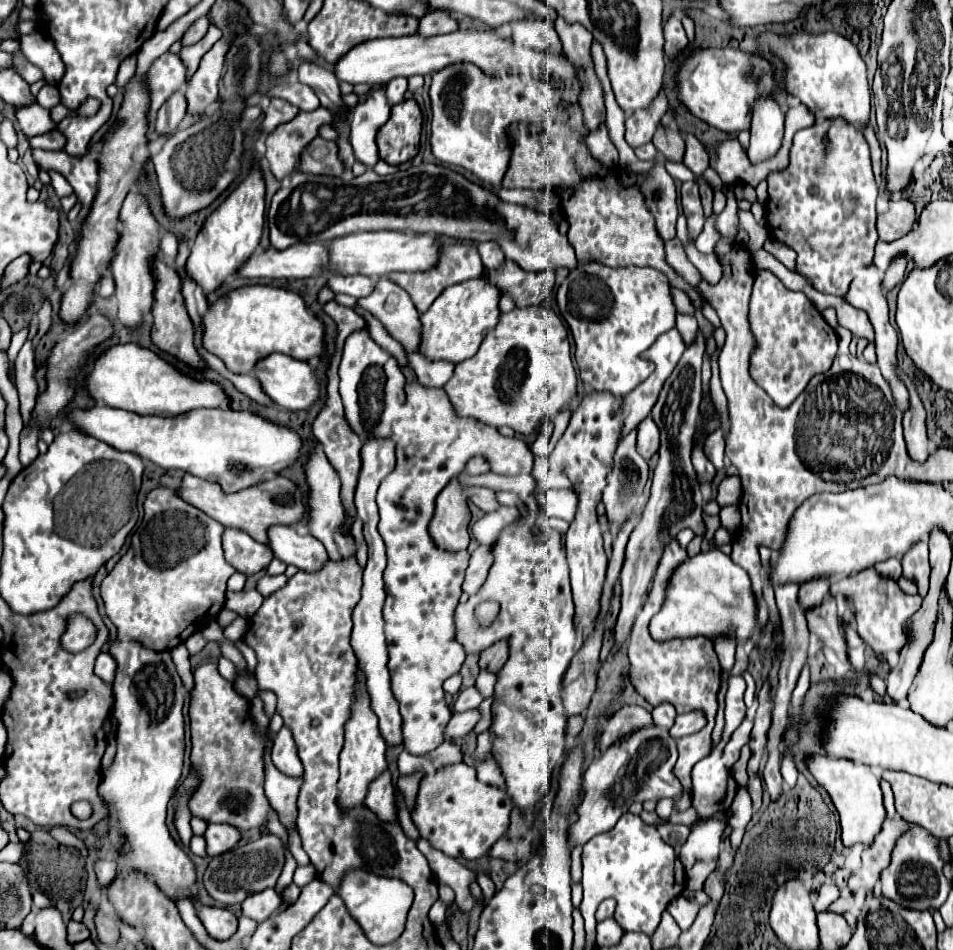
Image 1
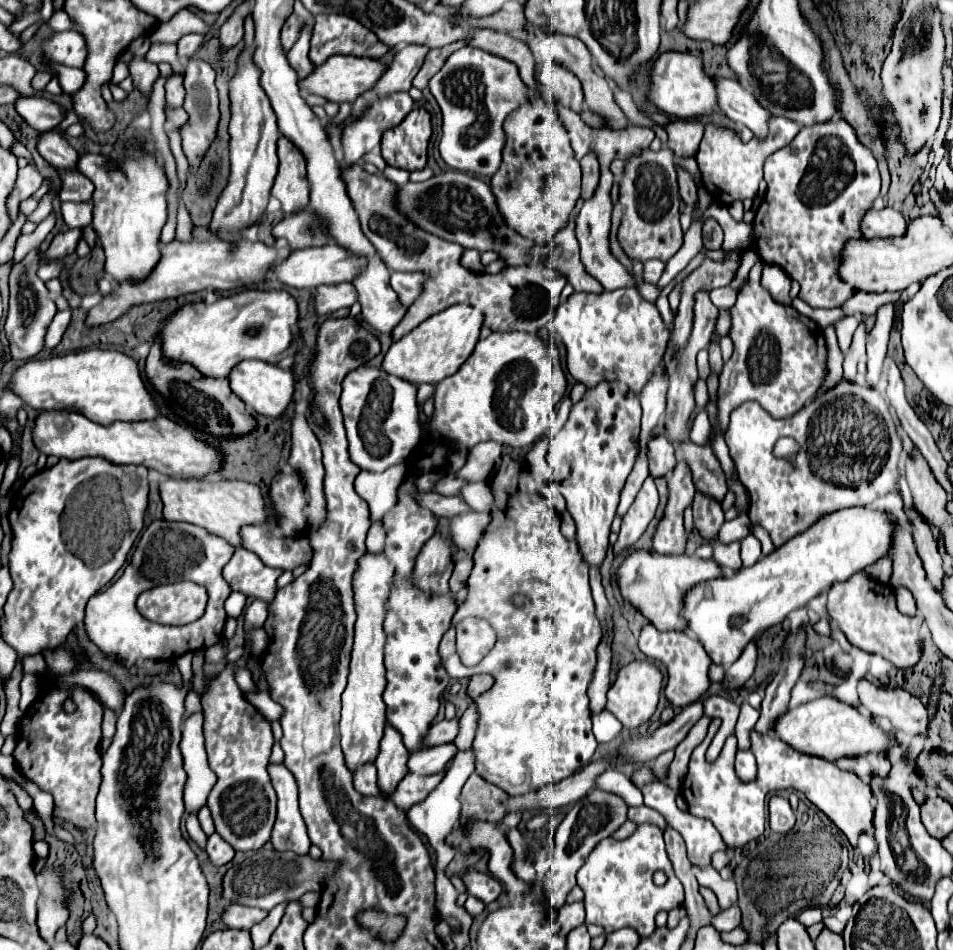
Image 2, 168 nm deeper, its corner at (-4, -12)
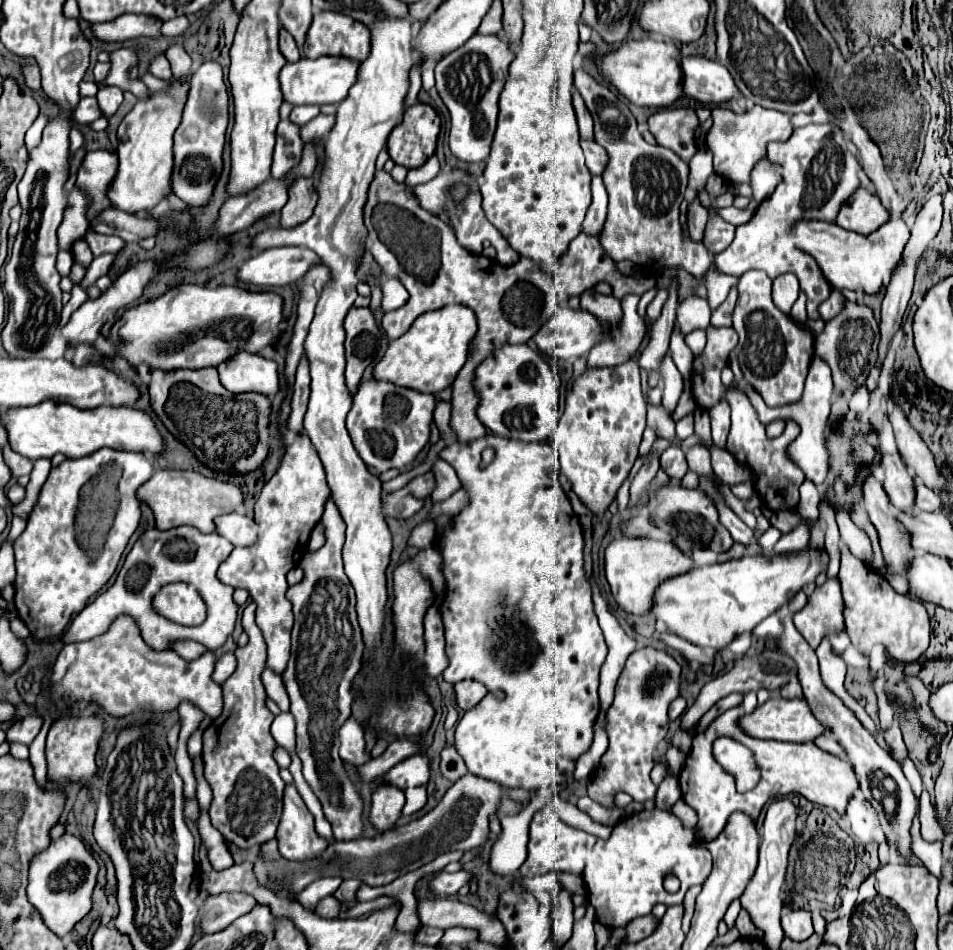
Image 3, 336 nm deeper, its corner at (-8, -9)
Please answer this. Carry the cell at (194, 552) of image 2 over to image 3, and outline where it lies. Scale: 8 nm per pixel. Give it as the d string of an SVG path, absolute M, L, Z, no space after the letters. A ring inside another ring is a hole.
M181 525L167 531L159 531L159 529L145 531L135 541L129 555L125 557L125 563L117 573L115 583L105 593L97 595L81 613L73 617L71 625L61 635L61 641L75 643L75 641L87 641L97 635L103 635L109 629L111 621L117 615L125 613L137 621L141 629L141 637L151 649L167 649L169 641L175 639L191 639L205 645L211 651L219 649L225 643L225 639L233 633L233 625L239 609L237 603L233 601L235 589L223 585L215 577L217 567L225 561L225 557L229 557L231 549L233 545L227 539L219 537L217 533L201 533L199 529L189 525ZM167 583L191 583L193 587L197 587L201 599L207 605L207 619L201 625L181 627L157 615L157 611L153 609L153 597L157 593L157 585L167 585Z

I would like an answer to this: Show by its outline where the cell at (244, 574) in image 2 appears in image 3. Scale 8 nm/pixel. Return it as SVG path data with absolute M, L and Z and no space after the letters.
M299 433L287 447L281 467L265 483L254 506L254 520L257 521L257 541L249 547L235 547L231 555L219 565L217 579L231 587L247 589L251 599L257 603L257 625L263 631L267 643L267 667L277 675L283 675L291 655L291 627L293 611L285 597L287 581L285 573L293 569L305 553L301 537L309 537L313 527L319 523L325 503L329 497L329 485L323 477L323 465L307 433Z

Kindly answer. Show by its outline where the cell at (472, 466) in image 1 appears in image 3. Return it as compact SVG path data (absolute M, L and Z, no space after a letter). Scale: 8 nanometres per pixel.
M431 473L417 475L417 477L411 479L405 487L409 489L409 493L411 493L413 497L417 497L417 499L425 499L425 497L431 495L431 491L433 491L433 487L435 487L435 479L433 479Z

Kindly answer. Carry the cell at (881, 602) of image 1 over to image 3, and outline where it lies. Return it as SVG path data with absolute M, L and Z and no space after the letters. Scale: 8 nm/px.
M841 547L841 571L839 581L845 599L845 627L851 643L865 655L869 655L875 643L885 645L887 653L903 663L917 661L929 645L929 615L923 603L909 595L899 595L893 587L869 565L859 561L849 547Z

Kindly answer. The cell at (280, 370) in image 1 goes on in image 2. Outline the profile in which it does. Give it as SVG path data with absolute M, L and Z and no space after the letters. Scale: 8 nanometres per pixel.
M243 360L243 364L239 364L235 372L231 372L229 382L231 390L247 404L247 408L269 418L279 418L291 404L295 392L295 378L291 370L283 370L277 364L257 362L257 360Z

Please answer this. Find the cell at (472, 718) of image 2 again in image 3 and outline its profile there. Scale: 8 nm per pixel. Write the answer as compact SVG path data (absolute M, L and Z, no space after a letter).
M445 747L445 749L441 751L439 769L441 769L441 775L443 775L445 779L453 781L453 783L467 773L467 767L465 767L461 755L455 751L455 747Z

